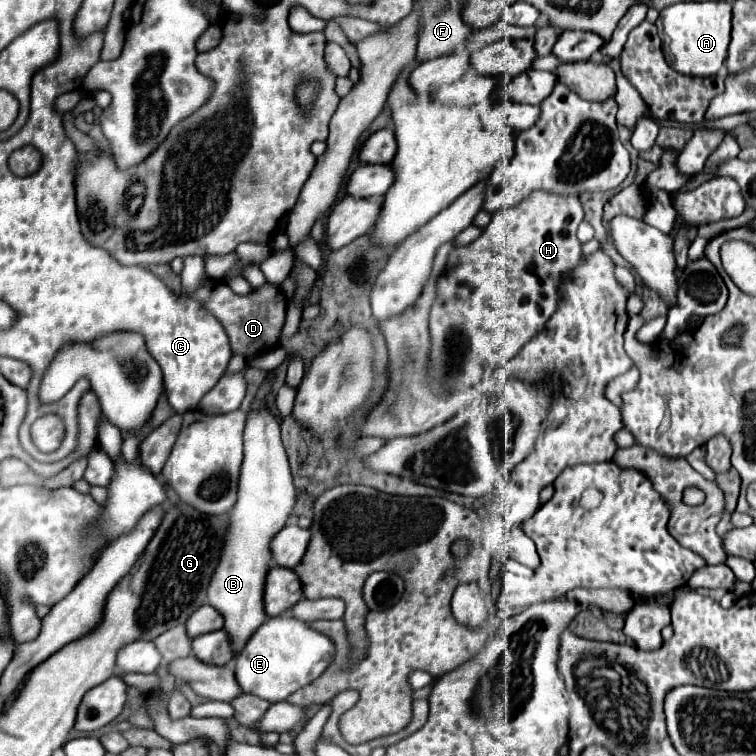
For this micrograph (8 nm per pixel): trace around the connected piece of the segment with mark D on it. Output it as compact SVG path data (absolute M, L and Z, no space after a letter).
M209 280L203 288L199 288L195 294L191 294L191 298L199 300L223 324L223 328L231 340L231 350L235 354L251 356L257 352L265 352L279 342L281 328L285 324L287 300L277 286L265 284L247 296L237 296L225 282Z

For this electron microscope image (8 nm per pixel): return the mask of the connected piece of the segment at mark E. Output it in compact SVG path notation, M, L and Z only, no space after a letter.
M291 614L267 618L249 638L245 648L235 658L235 676L243 692L251 692L269 702L287 700L299 688L311 684L333 662L335 644L321 632L315 632L307 622Z

